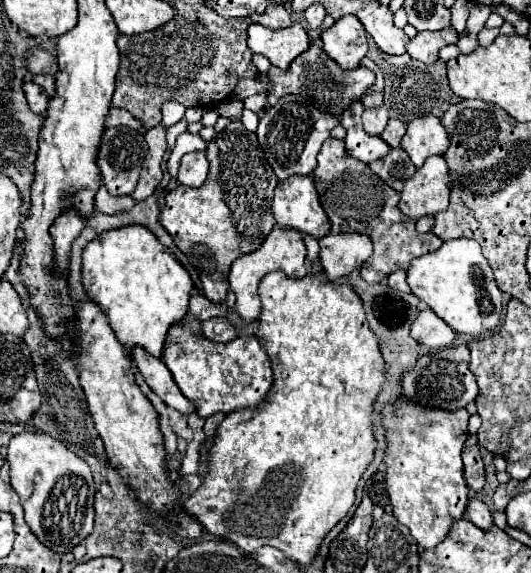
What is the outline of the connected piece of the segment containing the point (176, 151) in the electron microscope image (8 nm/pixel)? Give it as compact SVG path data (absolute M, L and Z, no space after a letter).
M182 133L178 139L176 139L176 147L172 149L170 153L170 159L168 159L168 171L172 175L172 179L178 179L178 165L180 165L180 159L184 153L192 151L192 149L206 149L206 143L202 141L202 137L196 133Z

